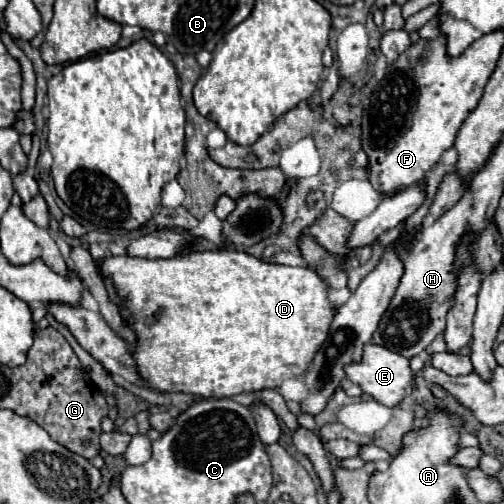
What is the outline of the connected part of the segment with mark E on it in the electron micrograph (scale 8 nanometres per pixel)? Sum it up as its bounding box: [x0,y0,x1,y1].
[345,342,415,408]

